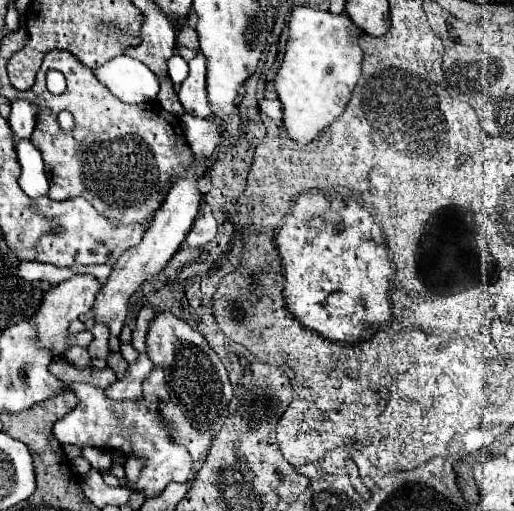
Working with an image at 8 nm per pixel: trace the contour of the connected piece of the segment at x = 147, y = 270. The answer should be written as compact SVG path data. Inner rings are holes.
M193 160L191 168L187 170L187 178L181 178L173 184L173 188L169 190L165 202L161 204L161 208L155 212L143 240L129 248L127 252L121 254L121 258L117 260L117 264L113 266L113 272L109 274L107 282L101 286L101 294L97 296L97 302L93 304L93 318L95 322L101 322L105 326L109 326L111 336L119 336L121 328L125 324L125 318L129 314L129 298L151 278L155 278L171 260L171 256L179 250L181 242L185 240L185 236L189 234L193 220L197 216L199 204L201 204L201 192L197 190L197 180L203 176L205 172L205 164L199 160Z

